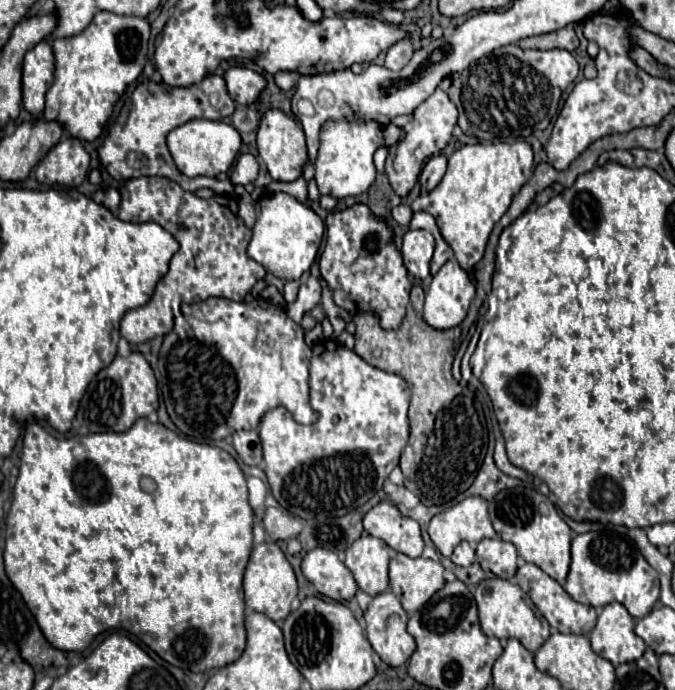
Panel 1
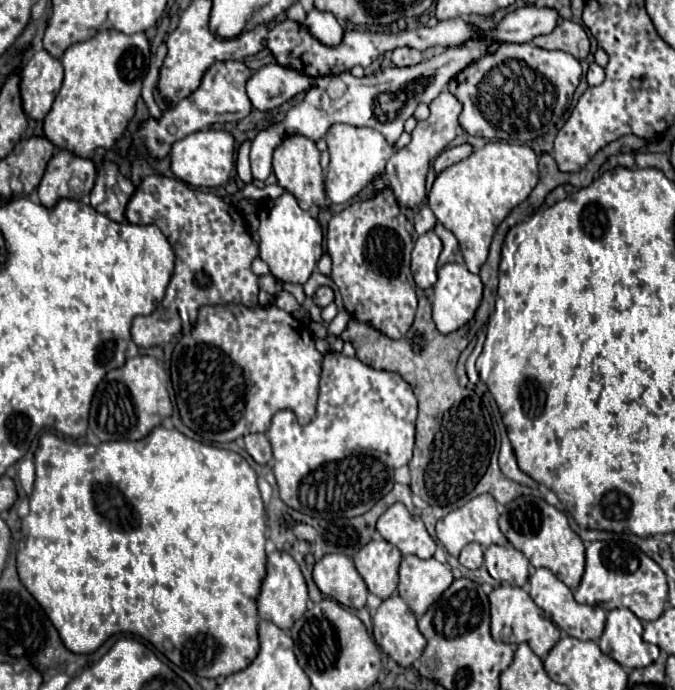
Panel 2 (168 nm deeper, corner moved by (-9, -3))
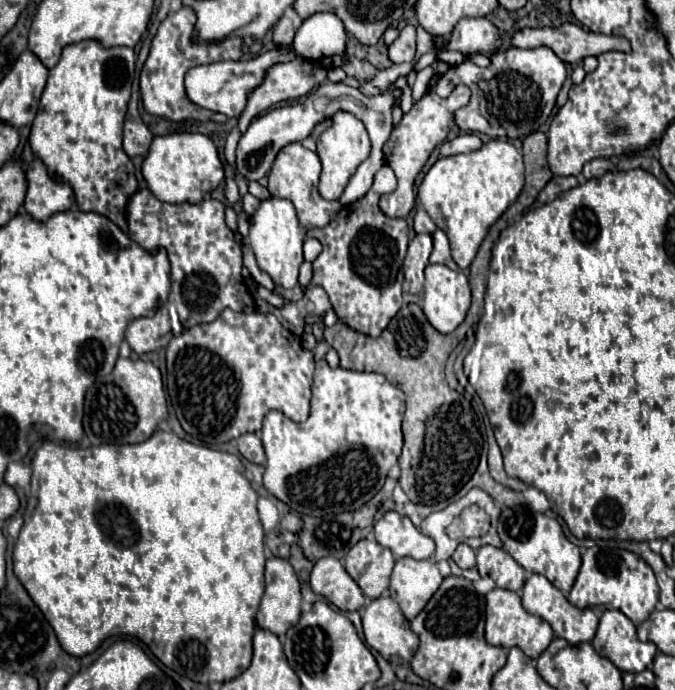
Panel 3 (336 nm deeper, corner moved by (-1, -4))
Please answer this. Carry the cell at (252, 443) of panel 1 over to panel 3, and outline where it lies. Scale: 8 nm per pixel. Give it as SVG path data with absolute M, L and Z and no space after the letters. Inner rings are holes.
M242 434L238 438L238 450L240 454L254 464L266 464L266 456L264 456L264 446L262 440L258 438L258 434Z

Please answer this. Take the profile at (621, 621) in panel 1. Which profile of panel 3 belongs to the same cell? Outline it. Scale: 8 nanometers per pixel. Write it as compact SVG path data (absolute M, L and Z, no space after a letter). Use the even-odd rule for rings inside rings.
M620 610L602 614L592 646L618 670L632 674L646 670L656 654L656 646L652 642L642 644L636 636L636 626Z

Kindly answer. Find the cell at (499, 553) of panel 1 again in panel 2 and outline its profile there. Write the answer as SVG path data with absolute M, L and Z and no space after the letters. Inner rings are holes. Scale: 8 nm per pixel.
M490 545L484 551L484 565L496 581L516 587L522 587L528 581L528 559L514 547Z

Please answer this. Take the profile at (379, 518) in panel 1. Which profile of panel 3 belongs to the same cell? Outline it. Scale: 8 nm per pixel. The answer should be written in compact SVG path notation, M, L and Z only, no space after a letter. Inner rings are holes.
M394 510L386 512L374 526L376 540L384 548L390 548L396 558L410 556L414 560L426 560L434 554L434 540L422 534L408 516Z

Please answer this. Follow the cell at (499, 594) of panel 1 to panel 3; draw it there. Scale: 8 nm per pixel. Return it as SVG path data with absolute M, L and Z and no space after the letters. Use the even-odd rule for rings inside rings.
M494 588L492 592L486 594L485 598L485 639L488 644L502 646L502 648L518 646L526 656L538 658L548 648L548 644L554 640L554 632L552 632L550 624L538 616L528 614L516 592L504 590L504 588Z

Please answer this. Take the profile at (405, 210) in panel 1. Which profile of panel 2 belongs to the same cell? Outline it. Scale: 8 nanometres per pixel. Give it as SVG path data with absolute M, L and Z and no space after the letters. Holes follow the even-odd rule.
M422 207L422 209L416 213L416 217L414 217L416 233L422 235L422 233L430 231L434 225L436 225L436 217L434 217L434 213L430 211L430 207Z

